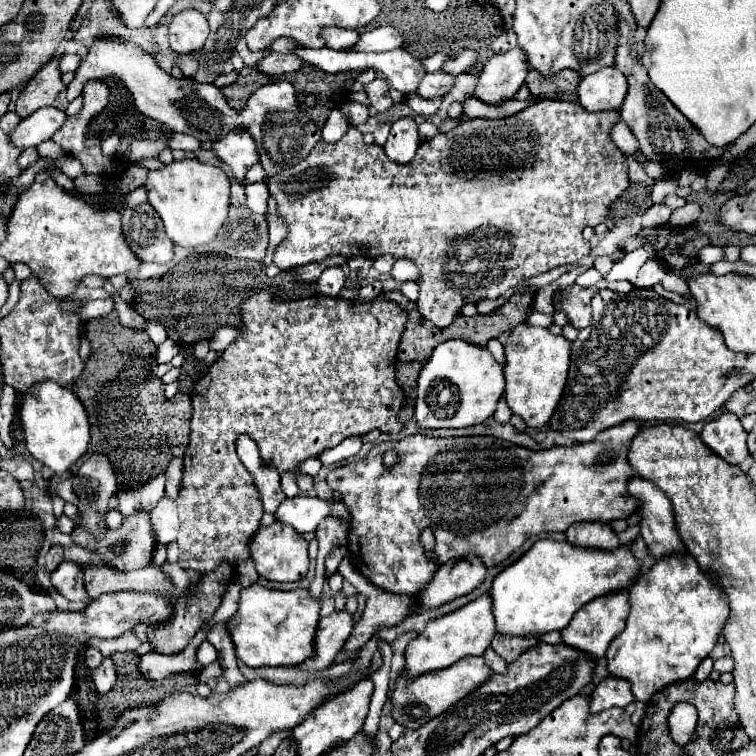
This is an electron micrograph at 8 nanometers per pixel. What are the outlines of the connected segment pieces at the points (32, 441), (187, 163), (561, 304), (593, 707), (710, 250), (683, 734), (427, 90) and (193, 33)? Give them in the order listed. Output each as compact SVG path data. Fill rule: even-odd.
M52 380L32 384L22 394L18 406L18 418L28 452L56 474L68 472L68 468L88 450L90 442L88 416L84 414L84 406L76 402L76 396L72 394L70 388L64 388Z
M196 158L174 160L162 166L160 170L150 170L144 188L148 190L148 202L164 222L166 234L174 244L184 248L194 248L212 242L212 238L218 234L220 226L228 216L230 206L228 176L220 168L200 162Z
M578 284L568 286L568 288L564 288L556 294L558 294L556 306L558 306L558 310L566 312L572 326L576 326L578 330L590 326L590 320L592 320L590 300L592 300L592 296L582 296L580 298L580 286Z
M606 678L602 680L594 692L590 694L590 712L592 714L598 714L602 710L608 710L608 708L626 708L630 702L632 702L632 690L628 686L628 682L624 680L616 680L616 678Z
M706 246L700 250L700 262L704 264L716 264L724 258L724 250L718 246Z
M676 704L672 708L672 714L670 714L670 726L672 726L672 738L680 744L680 747L684 749L688 744L688 738L692 736L692 730L696 726L696 708L694 706L688 706L688 704Z
M430 72L422 78L420 86L418 86L418 96L430 100L430 98L438 98L438 96L444 96L454 84L454 78L450 74L444 74L444 72Z
M182 10L170 22L170 48L176 54L192 54L202 50L208 38L208 20L198 10Z

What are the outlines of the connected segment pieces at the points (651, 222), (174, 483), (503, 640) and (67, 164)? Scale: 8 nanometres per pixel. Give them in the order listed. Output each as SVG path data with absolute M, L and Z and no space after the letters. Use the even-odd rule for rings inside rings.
M654 204L642 216L642 226L652 226L652 228L664 226L668 222L670 214L672 214L672 210L666 204Z
M172 458L166 470L166 496L176 498L180 492L180 478L182 478L182 458Z
M496 634L496 638L492 640L492 648L502 658L506 658L506 662L514 662L524 650L528 650L534 644L536 644L534 638L512 638L512 636L502 636L502 634Z
M68 156L56 162L56 166L72 179L84 172L83 166L79 160L74 157Z

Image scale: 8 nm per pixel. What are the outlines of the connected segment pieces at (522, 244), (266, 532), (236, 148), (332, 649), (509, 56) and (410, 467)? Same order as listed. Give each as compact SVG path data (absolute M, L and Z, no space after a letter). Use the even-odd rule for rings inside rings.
M536 102L532 106L528 106L526 110L504 118L504 120L464 120L462 124L458 124L450 134L438 134L436 138L432 138L432 142L422 142L418 148L418 154L412 162L408 164L398 164L392 162L384 150L378 144L364 144L362 134L356 128L350 128L346 132L346 136L338 142L324 142L320 140L310 156L302 162L298 162L292 168L286 168L278 174L274 174L272 178L266 180L270 194L274 196L276 204L278 204L278 212L286 218L288 222L288 236L286 242L282 242L276 252L274 252L274 264L280 270L290 270L296 266L304 266L308 262L314 260L324 260L328 256L340 254L340 256L368 256L368 258L376 258L382 254L392 254L394 258L410 258L418 268L420 268L420 298L418 298L418 310L420 314L430 320L434 326L448 326L460 312L462 304L466 302L478 302L484 298L498 298L502 294L506 294L508 290L518 288L524 280L548 272L560 264L572 264L584 256L590 254L590 244L586 244L586 240L582 238L582 230L586 226L596 226L600 222L606 220L608 216L608 208L610 204L620 198L624 194L624 190L630 184L628 178L628 164L626 164L626 154L612 142L610 138L610 130L612 126L620 120L620 108L610 110L610 112L588 112L584 110L580 104L576 102ZM476 230L480 230L480 252L470 252L472 246L468 242L464 242L464 268L444 268L448 258L454 252L454 242L460 238L468 238L472 236Z
M274 522L270 526L260 526L250 540L250 558L256 564L256 572L274 582L296 582L306 576L310 558L308 558L308 542L292 530L292 526L284 526Z
M248 132L226 134L222 140L214 142L214 154L224 164L230 166L230 170L238 182L242 182L246 176L246 170L260 160L254 140Z
M346 610L334 612L320 620L316 636L316 656L300 664L302 670L322 670L332 666L336 654L342 650L354 628L354 616Z
M520 48L496 54L486 62L484 72L478 78L478 86L474 88L474 98L484 104L500 104L504 100L510 100L524 84L526 74L528 66Z
M626 420L600 432L588 444L570 448L556 446L542 452L532 452L492 436L432 438L414 434L398 442L376 444L364 460L336 466L326 476L328 486L342 494L342 502L350 512L348 558L374 586L392 594L418 594L428 586L438 566L448 560L476 554L484 560L486 568L494 568L534 534L566 532L568 526L578 522L612 522L628 518L640 506L638 498L630 496L626 490L630 478L636 476L634 468L628 464L628 450L640 426L638 420ZM390 448L400 454L400 462L392 470L386 470L382 466L382 454ZM426 526L434 530L436 560L424 554L420 542L420 532Z

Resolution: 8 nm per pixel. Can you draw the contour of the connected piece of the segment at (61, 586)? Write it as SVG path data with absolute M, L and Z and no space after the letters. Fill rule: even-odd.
M62 562L52 572L52 586L66 598L66 600L88 600L84 590L84 582L80 582L80 566L74 562Z

